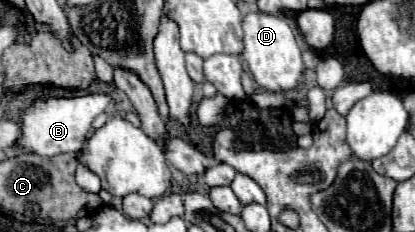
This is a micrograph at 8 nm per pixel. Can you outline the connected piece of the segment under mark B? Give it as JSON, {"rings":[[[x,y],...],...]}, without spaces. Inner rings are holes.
{"rings":[[[79,94],[75,98],[39,98],[33,108],[27,110],[21,118],[23,138],[17,144],[19,152],[35,152],[41,156],[57,154],[77,154],[83,148],[83,138],[89,132],[89,126],[95,116],[99,116],[111,96],[109,94]]]}

